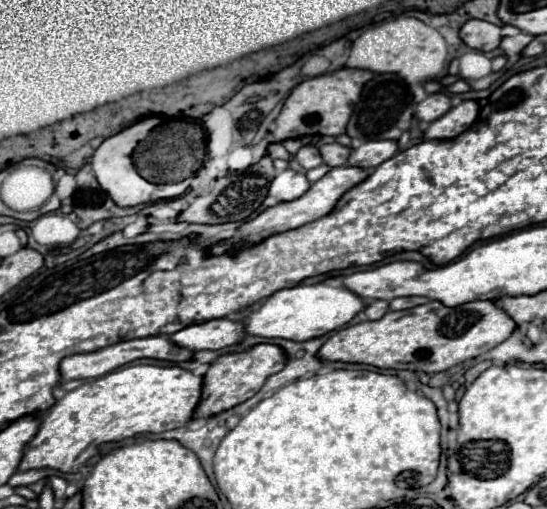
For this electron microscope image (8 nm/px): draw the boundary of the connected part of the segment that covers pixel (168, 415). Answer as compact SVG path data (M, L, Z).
M123 366L67 392L43 416L35 438L23 450L17 470L51 468L63 474L75 474L99 454L101 444L135 438L137 434L159 434L189 424L199 398L201 378L179 366Z

